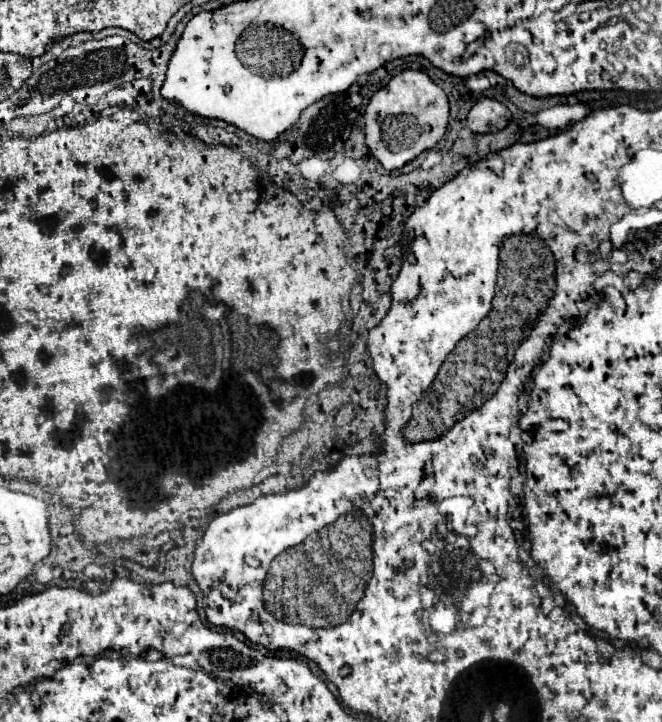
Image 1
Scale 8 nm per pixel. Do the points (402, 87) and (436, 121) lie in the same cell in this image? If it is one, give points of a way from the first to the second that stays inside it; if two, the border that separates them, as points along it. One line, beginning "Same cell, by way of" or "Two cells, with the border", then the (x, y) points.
Same cell, by way of (423, 112)

